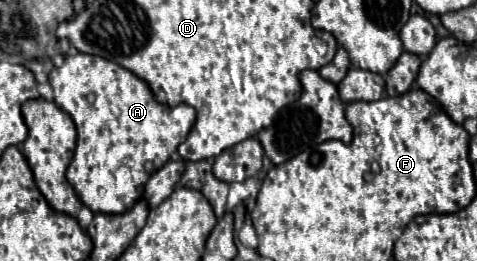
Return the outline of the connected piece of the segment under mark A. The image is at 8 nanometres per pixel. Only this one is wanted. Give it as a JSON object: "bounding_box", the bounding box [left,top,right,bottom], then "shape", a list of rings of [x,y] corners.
{"bounding_box":[48,52,196,213],"shape":[[[79,52],[72,57],[66,57],[64,65],[58,69],[52,69],[48,77],[54,89],[56,105],[74,119],[76,131],[78,131],[76,151],[66,171],[68,181],[72,183],[80,201],[86,207],[90,207],[94,213],[128,211],[142,197],[144,185],[150,179],[150,175],[158,171],[158,167],[164,167],[170,155],[186,139],[186,135],[190,133],[194,125],[196,111],[184,103],[178,105],[176,109],[158,103],[152,95],[150,85],[144,79],[136,77],[132,71],[124,69],[122,65],[102,59],[98,55],[86,55]]]}

